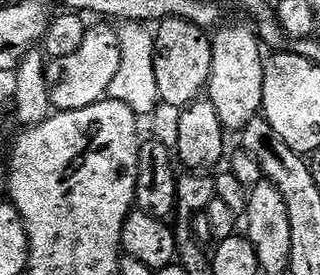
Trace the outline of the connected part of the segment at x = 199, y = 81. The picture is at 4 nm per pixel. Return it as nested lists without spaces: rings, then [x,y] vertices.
[[[167,17],[155,30],[152,70],[157,81],[160,101],[169,106],[184,108],[202,97],[209,84],[212,44],[210,35],[195,23],[183,18]]]

